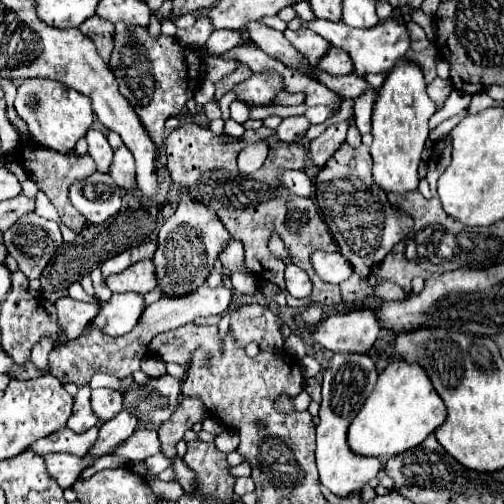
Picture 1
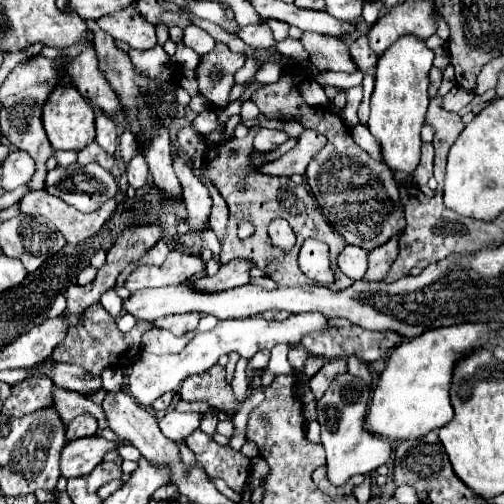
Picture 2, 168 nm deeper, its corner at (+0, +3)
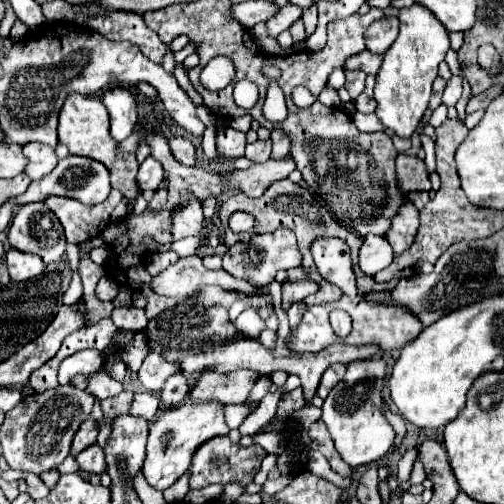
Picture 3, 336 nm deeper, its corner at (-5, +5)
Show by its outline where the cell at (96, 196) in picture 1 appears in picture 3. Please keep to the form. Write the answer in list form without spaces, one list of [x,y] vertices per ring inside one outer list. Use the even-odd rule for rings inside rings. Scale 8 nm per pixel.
[[[68,155],[66,159],[58,161],[58,165],[52,173],[48,173],[46,177],[42,177],[38,181],[32,181],[28,191],[24,195],[20,195],[16,201],[20,205],[24,205],[24,203],[34,203],[34,201],[44,201],[48,195],[62,195],[62,197],[74,197],[86,205],[96,205],[108,197],[110,189],[112,189],[110,173],[102,163],[98,163],[94,159],[86,159],[86,157]]]

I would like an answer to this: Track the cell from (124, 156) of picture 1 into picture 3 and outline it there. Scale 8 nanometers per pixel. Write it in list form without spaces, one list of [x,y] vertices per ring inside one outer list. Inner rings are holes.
[[[148,157],[138,169],[138,185],[140,185],[140,189],[156,191],[164,179],[166,179],[166,173],[164,173],[162,165],[154,157]]]

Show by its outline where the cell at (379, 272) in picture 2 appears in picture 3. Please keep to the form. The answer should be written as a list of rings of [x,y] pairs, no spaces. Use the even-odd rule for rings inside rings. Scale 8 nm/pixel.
[[[406,197],[404,205],[394,215],[394,221],[392,221],[392,225],[386,233],[386,239],[390,241],[390,245],[394,249],[394,255],[404,253],[412,245],[416,229],[418,229],[418,209]]]

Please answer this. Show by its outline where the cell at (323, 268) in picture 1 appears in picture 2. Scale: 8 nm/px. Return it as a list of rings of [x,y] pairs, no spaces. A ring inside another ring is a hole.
[[[347,245],[341,255],[337,257],[337,267],[353,281],[359,281],[367,269],[367,251],[363,251],[361,247],[353,247]]]

